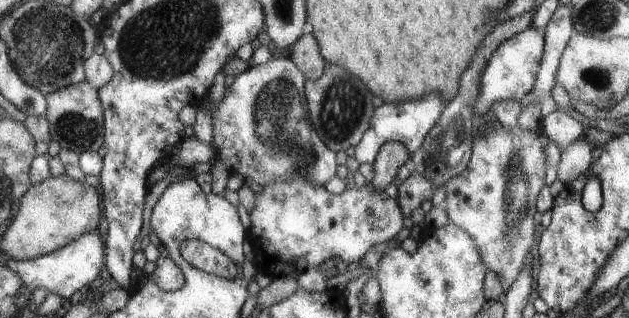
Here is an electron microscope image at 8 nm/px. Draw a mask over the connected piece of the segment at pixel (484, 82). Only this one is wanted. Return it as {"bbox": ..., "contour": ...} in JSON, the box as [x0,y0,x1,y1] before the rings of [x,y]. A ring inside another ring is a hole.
{"bbox":[474,25,546,114],"contour":[[[531,25],[495,49],[480,79],[480,94],[474,105],[475,114],[489,113],[487,107],[496,99],[523,99],[525,93],[534,87],[535,79],[538,78],[537,73],[540,73],[542,69],[543,49],[546,49],[543,47],[543,37],[546,37],[544,28]]]}

